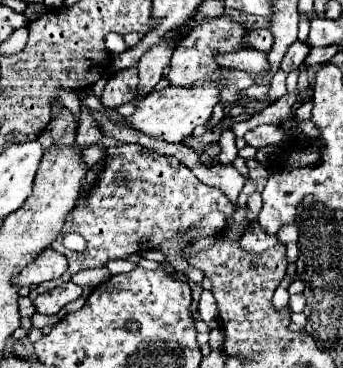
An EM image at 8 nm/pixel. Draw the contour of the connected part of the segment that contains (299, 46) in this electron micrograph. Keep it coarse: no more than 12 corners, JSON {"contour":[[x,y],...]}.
{"contour":[[301,41],[287,49],[281,69],[285,73],[297,69],[309,53]]}

